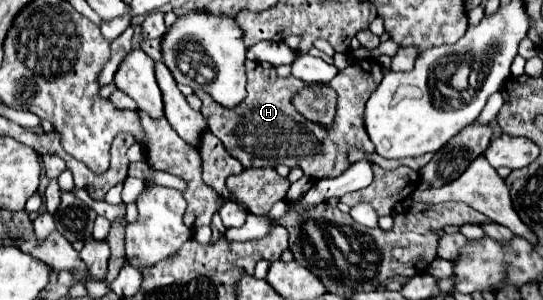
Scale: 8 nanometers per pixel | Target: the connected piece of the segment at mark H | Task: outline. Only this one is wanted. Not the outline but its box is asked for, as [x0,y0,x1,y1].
[195,60,383,180]

